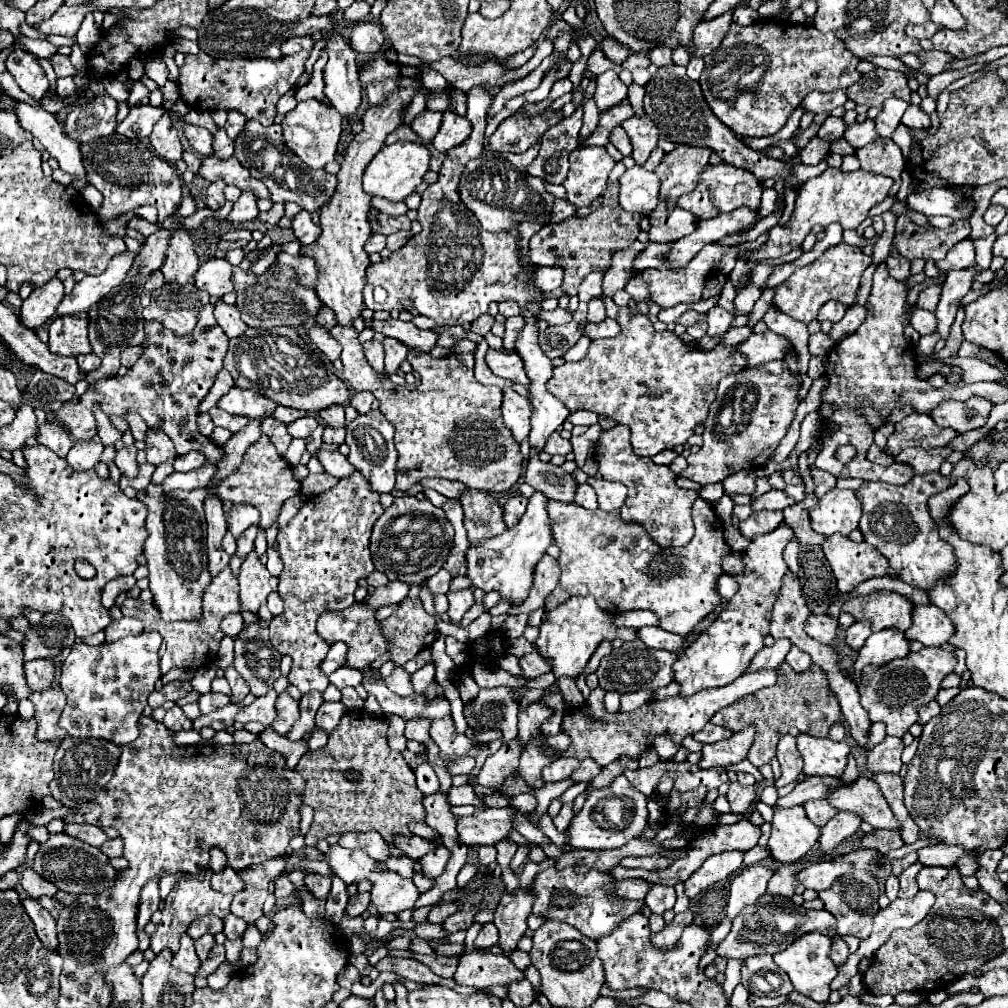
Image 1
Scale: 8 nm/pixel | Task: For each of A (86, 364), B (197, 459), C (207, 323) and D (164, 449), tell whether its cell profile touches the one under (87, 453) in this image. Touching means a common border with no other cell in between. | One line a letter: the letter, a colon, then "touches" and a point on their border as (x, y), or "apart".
A: apart
B: apart
C: touches (82, 442)
D: apart

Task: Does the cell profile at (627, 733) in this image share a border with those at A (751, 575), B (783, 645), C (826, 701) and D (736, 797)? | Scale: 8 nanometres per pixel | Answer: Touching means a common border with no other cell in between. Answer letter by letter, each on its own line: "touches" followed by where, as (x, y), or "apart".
A: touches (713, 687)
B: touches (762, 667)
C: touches (747, 695)
D: apart

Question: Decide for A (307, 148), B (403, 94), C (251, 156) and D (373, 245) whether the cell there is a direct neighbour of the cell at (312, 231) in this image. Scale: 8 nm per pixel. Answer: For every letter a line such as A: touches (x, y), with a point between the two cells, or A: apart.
A: apart
B: touches (315, 240)
C: touches (307, 211)
D: apart

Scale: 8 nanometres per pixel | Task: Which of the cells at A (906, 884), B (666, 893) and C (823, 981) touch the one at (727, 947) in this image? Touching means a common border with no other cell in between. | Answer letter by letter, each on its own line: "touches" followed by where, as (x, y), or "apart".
A: apart
B: apart
C: touches (802, 935)

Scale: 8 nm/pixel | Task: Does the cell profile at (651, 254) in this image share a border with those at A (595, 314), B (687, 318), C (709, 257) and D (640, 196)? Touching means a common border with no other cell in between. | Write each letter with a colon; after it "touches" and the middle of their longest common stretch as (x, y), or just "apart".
A: apart
B: apart
C: touches (652, 268)
D: apart

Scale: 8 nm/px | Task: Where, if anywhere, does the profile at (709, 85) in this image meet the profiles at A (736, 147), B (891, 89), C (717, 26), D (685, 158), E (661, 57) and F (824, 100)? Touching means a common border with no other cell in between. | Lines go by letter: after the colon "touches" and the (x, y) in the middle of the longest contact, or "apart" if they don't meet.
A: touches (714, 113)
B: touches (855, 82)
C: touches (721, 40)
D: apart
E: apart
F: touches (821, 91)

